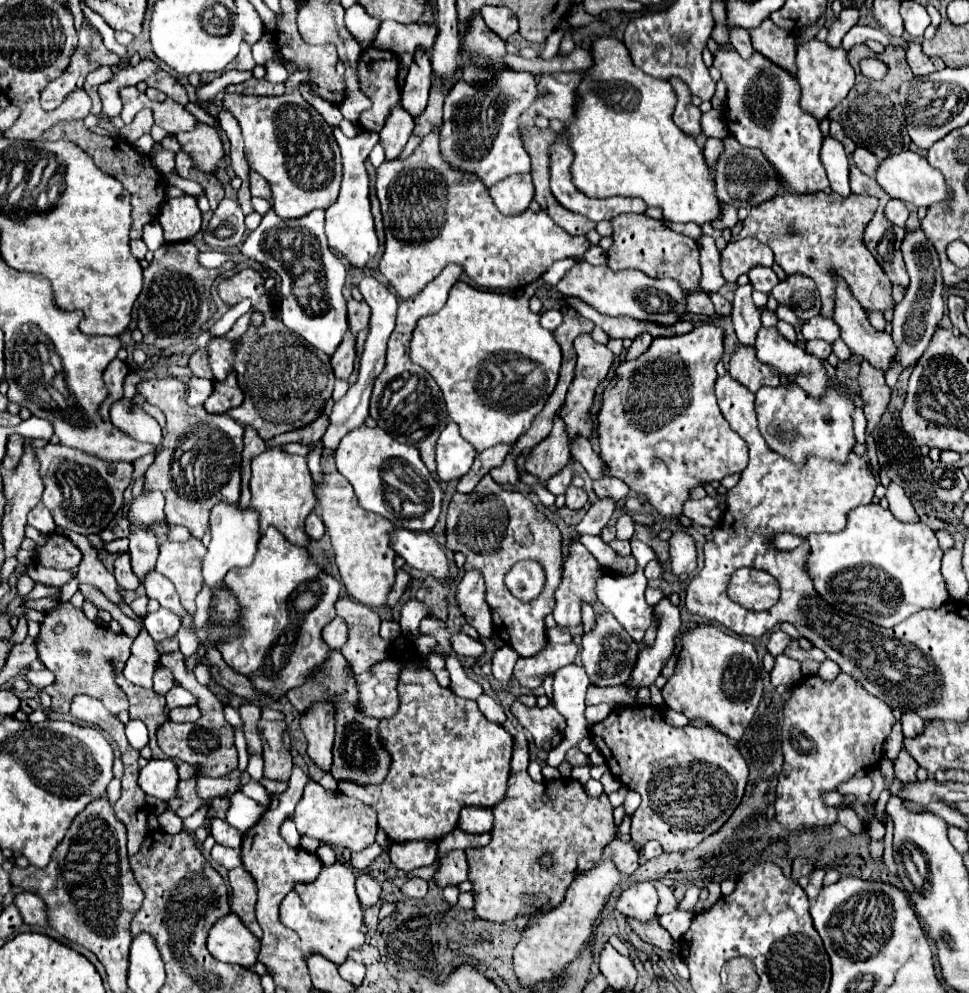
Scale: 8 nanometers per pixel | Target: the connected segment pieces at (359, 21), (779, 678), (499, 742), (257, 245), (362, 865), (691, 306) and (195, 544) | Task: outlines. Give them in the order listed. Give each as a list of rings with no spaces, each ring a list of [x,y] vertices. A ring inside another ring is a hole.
[[[356,4],[356,6],[346,10],[344,20],[346,20],[346,28],[358,40],[362,50],[366,50],[366,48],[370,48],[374,44],[374,38],[376,38],[378,28],[380,28],[380,20],[378,18],[370,16],[360,4]]]
[[[778,656],[776,658],[776,666],[774,670],[770,672],[772,676],[772,684],[774,686],[780,686],[780,684],[786,684],[786,682],[796,682],[802,674],[800,674],[800,664],[788,656]]]
[[[392,648],[392,656],[396,660],[400,660],[404,664],[402,668],[402,674],[400,674],[400,682],[402,684],[408,684],[410,688],[398,688],[400,692],[400,710],[396,716],[392,718],[384,718],[380,722],[380,740],[384,742],[386,750],[390,752],[390,758],[392,758],[392,766],[390,766],[390,772],[386,776],[386,780],[378,786],[358,786],[358,784],[348,784],[348,782],[340,782],[338,784],[338,790],[344,792],[346,796],[352,796],[368,806],[372,806],[378,814],[378,826],[382,830],[386,830],[388,838],[392,842],[406,842],[406,840],[440,840],[444,834],[452,832],[456,828],[456,822],[458,822],[458,814],[464,806],[482,806],[482,808],[492,808],[496,806],[498,802],[502,802],[506,798],[506,788],[508,788],[508,778],[510,778],[510,756],[512,756],[512,736],[500,726],[500,724],[494,724],[490,720],[484,718],[484,714],[478,710],[476,702],[474,700],[464,700],[464,698],[458,698],[450,688],[442,688],[440,684],[436,684],[436,678],[432,676],[432,672],[428,672],[426,668],[420,666],[418,662],[418,656],[414,650],[394,650]]]
[[[268,210],[262,224],[244,240],[240,252],[244,252],[246,258],[272,268],[280,276],[282,322],[314,348],[332,356],[348,330],[346,300],[342,296],[346,266],[328,246],[324,234],[324,210],[314,210],[294,220],[282,220],[274,210]]]
[[[374,842],[374,844],[372,844],[370,848],[366,848],[364,852],[352,853],[350,865],[354,866],[356,870],[363,870],[370,865],[378,854],[382,854],[382,852],[384,852],[384,848]]]
[[[692,292],[688,296],[688,312],[690,314],[714,314],[714,304],[710,300],[710,294]]]
[[[192,538],[188,542],[162,542],[160,556],[156,562],[156,572],[166,576],[178,590],[180,602],[186,612],[194,614],[194,598],[203,586],[202,559],[206,548],[200,540]]]

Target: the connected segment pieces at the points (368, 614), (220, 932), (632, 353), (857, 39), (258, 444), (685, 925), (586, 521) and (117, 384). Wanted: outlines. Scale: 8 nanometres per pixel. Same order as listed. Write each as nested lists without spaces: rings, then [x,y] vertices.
[[[340,598],[336,602],[336,612],[340,618],[348,620],[348,626],[352,628],[352,636],[340,652],[348,664],[352,664],[356,674],[370,670],[374,664],[390,656],[390,642],[380,638],[380,616],[374,610],[350,598]]]
[[[234,914],[224,916],[208,936],[208,950],[216,960],[252,968],[258,958],[260,940]]]
[[[648,334],[638,336],[638,338],[632,342],[630,350],[626,352],[626,360],[634,360],[636,356],[642,356],[642,354],[650,348],[650,344],[652,344],[652,336],[648,336]]]
[[[856,24],[856,26],[852,26],[852,28],[848,30],[848,34],[844,36],[841,45],[844,50],[850,50],[852,46],[864,44],[866,40],[878,40],[878,42],[882,42],[882,44],[886,44],[886,46],[890,44],[888,36],[882,34],[878,28],[870,28],[870,26],[860,26],[860,24]]]
[[[244,426],[244,452],[242,452],[242,496],[240,496],[240,504],[250,504],[250,490],[248,490],[248,482],[250,482],[250,462],[252,458],[256,458],[260,452],[264,452],[264,440],[258,436],[258,432],[250,426]]]
[[[675,910],[671,913],[661,915],[660,920],[658,920],[658,922],[660,922],[663,928],[670,930],[670,932],[678,932],[678,930],[676,929],[683,928],[684,936],[684,934],[690,927],[693,918],[693,913]]]
[[[600,498],[600,500],[596,500],[588,508],[588,512],[582,518],[582,522],[576,526],[576,534],[578,536],[580,534],[594,534],[594,536],[598,536],[602,532],[602,528],[608,524],[608,520],[610,520],[614,510],[616,510],[616,500],[614,498]]]
[[[114,358],[114,360],[108,364],[108,368],[104,370],[104,384],[106,384],[108,392],[110,392],[108,400],[106,400],[106,402],[102,404],[102,408],[100,408],[100,414],[102,414],[104,418],[108,418],[108,408],[110,408],[110,404],[122,398],[122,384],[124,384],[126,374],[128,374],[128,366],[126,366],[126,362],[122,362],[122,360],[118,360],[118,358]]]

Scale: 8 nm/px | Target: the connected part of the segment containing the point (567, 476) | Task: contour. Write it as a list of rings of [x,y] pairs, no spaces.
[[[566,464],[564,470],[560,470],[556,476],[552,476],[552,478],[548,480],[546,490],[550,490],[552,494],[562,494],[562,492],[570,486],[572,478],[574,478],[574,466],[572,466],[572,464]]]

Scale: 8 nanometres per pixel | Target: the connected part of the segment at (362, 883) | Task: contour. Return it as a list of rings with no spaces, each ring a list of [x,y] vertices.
[[[360,872],[358,880],[356,880],[356,890],[358,890],[358,898],[362,902],[362,906],[372,906],[378,902],[380,898],[380,884],[366,872]]]

